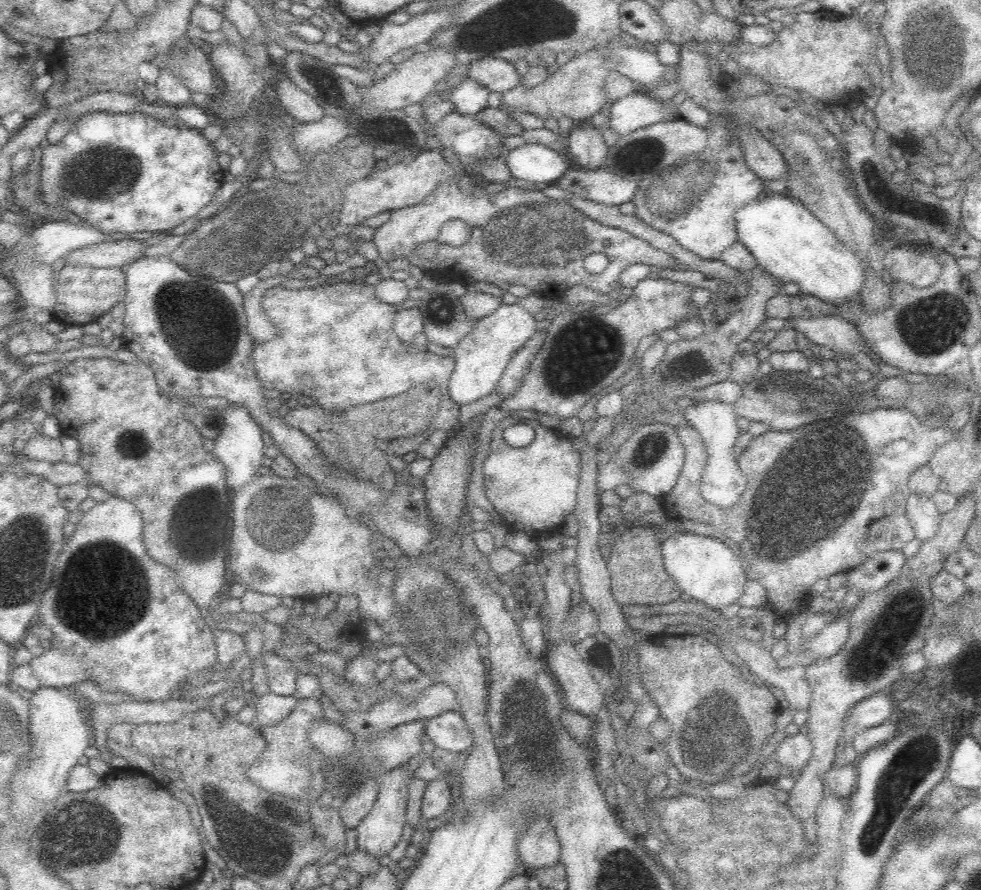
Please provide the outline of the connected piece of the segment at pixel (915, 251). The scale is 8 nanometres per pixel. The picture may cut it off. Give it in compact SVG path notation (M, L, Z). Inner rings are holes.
M906 243L905 245L897 245L897 247L887 252L882 261L894 282L924 289L938 281L943 267L939 262L938 256L931 254L930 251L924 251L924 247L917 246L914 243Z

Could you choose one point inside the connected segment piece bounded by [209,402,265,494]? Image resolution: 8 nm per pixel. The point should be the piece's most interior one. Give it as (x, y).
(239, 447)

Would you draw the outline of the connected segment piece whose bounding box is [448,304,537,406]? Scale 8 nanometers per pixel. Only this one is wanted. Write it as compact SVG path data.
M502 304L496 312L480 318L472 332L452 350L454 372L448 382L448 394L459 406L470 405L494 392L510 359L537 332L532 312L518 304Z

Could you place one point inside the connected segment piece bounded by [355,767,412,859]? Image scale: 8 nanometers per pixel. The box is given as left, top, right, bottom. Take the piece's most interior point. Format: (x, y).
(380, 830)

